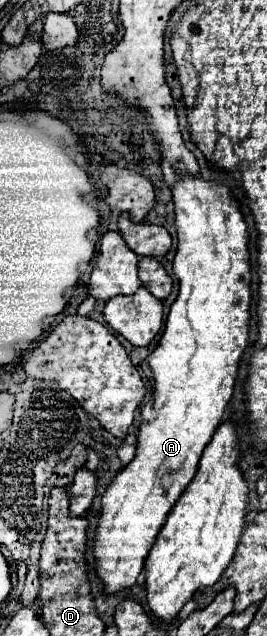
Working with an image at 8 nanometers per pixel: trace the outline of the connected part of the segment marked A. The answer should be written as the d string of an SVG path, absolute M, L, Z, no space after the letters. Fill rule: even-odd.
M183 175L173 185L175 227L179 235L179 247L173 261L173 271L179 279L179 295L171 305L165 331L155 351L141 363L143 373L155 383L153 405L149 401L141 407L141 423L137 431L137 451L131 463L127 463L111 481L101 497L101 517L93 539L93 569L103 581L105 593L115 595L131 589L143 569L145 555L151 549L157 533L165 525L173 503L191 483L201 453L211 441L215 429L221 423L223 411L231 399L239 359L247 347L249 333L249 305L251 305L251 273L249 273L249 249L247 249L247 225L239 211L239 203L233 199L227 187L215 185L201 177ZM163 475L173 475L169 487L163 487Z

